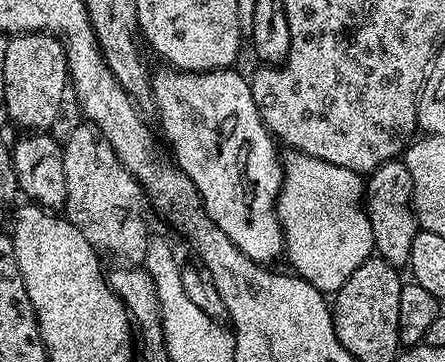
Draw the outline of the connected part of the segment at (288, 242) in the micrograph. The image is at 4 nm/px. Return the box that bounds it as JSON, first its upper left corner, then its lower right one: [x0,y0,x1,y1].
[277,150,375,294]

